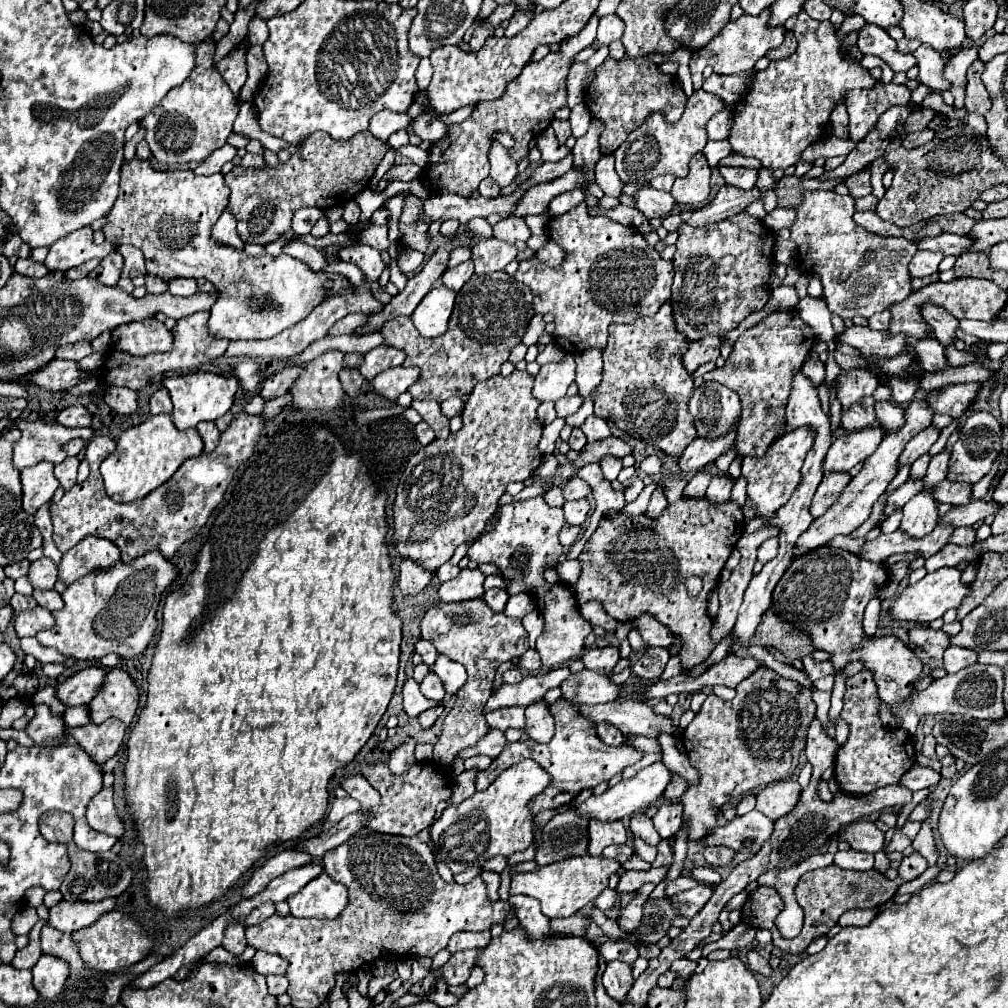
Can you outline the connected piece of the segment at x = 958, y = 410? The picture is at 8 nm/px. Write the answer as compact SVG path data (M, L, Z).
M980 383L946 385L944 389L930 393L930 405L936 413L944 413L950 417L962 417L962 413L976 399L978 391L980 391Z

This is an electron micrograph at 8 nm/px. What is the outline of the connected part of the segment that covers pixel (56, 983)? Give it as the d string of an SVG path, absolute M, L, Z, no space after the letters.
M42 955L34 965L32 973L34 973L34 987L38 989L38 993L46 999L54 999L64 987L70 967L60 957Z

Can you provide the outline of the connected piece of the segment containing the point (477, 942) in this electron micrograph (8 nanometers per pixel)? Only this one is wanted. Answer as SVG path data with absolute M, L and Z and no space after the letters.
M460 931L454 933L448 941L448 951L456 953L456 951L464 951L464 949L482 949L488 945L490 941L490 931L478 931L478 933L470 933L470 931Z

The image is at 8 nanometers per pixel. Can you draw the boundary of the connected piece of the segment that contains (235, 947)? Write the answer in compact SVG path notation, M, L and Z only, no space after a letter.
M234 923L234 925L226 925L226 937L222 941L222 947L234 955L242 953L246 949L246 937L244 937L244 927Z

